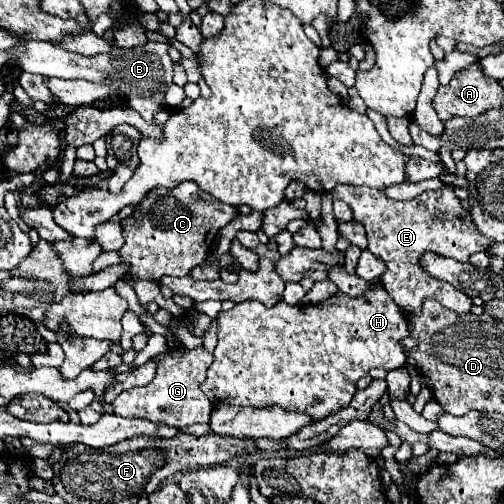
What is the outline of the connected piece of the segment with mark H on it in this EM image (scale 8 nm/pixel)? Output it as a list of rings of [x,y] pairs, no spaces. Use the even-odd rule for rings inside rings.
[[[381,285],[371,287],[361,297],[337,293],[317,305],[289,305],[279,301],[275,307],[263,307],[263,303],[243,301],[231,311],[221,311],[217,315],[217,325],[219,343],[213,353],[215,359],[207,371],[205,383],[201,385],[201,391],[211,403],[241,407],[281,405],[285,409],[303,411],[313,419],[323,419],[351,403],[357,391],[357,381],[373,367],[393,371],[403,367],[407,361],[401,349],[401,339],[409,335],[405,315]]]

